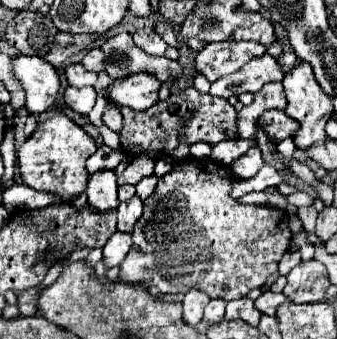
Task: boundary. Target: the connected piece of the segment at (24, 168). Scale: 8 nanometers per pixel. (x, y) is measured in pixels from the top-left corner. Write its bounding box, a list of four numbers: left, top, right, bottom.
[18,113,96,203]

